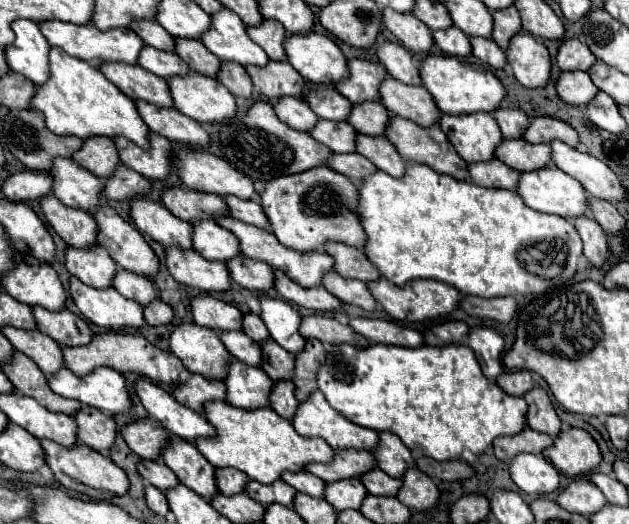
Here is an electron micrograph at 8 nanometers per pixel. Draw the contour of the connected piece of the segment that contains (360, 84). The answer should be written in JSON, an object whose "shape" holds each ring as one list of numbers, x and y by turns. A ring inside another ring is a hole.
{"shape":[[348,60,350,78,336,84,336,90,346,96,352,104,362,102,382,102,380,100,380,84,388,76,382,64,374,64,368,60]]}

